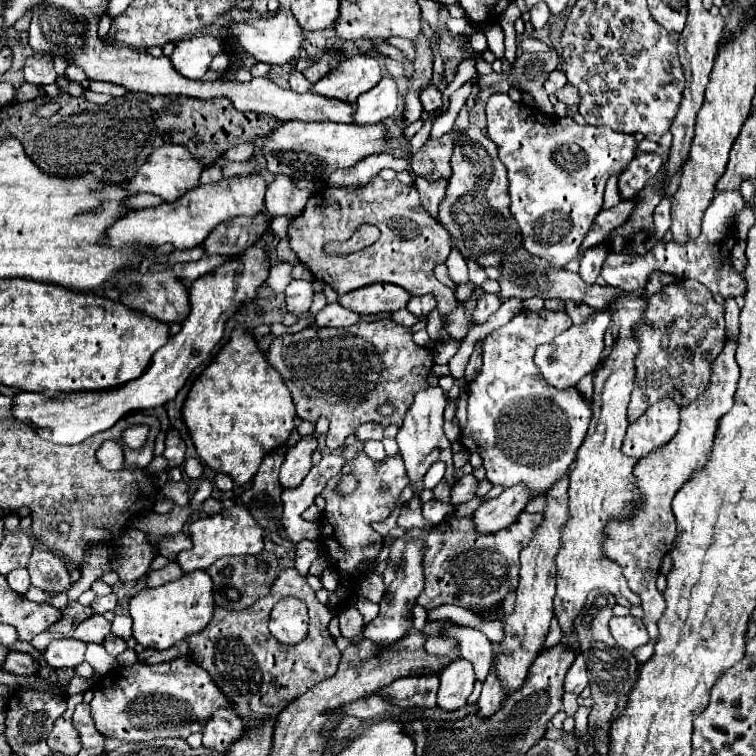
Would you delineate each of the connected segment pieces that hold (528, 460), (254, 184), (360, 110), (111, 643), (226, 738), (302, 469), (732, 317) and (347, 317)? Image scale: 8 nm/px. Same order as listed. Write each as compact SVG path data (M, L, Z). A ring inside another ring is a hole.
M523 309L505 327L495 329L493 333L485 337L487 355L485 355L485 345L483 345L483 367L479 375L467 387L469 419L467 419L467 427L461 433L461 443L467 451L475 451L483 457L487 479L493 485L511 487L523 481L529 485L531 495L543 495L557 479L561 479L563 473L569 471L571 463L575 461L577 449L581 447L589 421L591 421L591 401L585 399L577 387L569 387L567 391L559 391L557 387L553 389L543 379L543 375L539 375L533 363L535 349L543 343L551 343L555 335L567 331L569 327L571 327L571 319L567 317L565 311L547 311L547 309L527 311Z
M259 173L235 175L229 179L225 177L213 185L199 185L173 203L131 211L123 219L119 219L113 227L109 227L107 239L113 247L123 247L123 245L159 247L171 243L177 249L191 249L201 245L203 239L207 239L209 231L215 229L219 223L231 217L239 217L239 215L253 217L255 213L259 213L265 203L265 189L267 189L267 181Z
M383 77L371 91L357 99L357 113L353 123L379 123L395 113L399 105L397 83L391 77Z
M109 633L107 635L107 639L103 641L103 647L107 649L107 653L109 655L113 655L113 657L117 657L119 653L123 653L125 649L127 649L127 645L125 645L125 641L123 639L119 639L117 635L113 635L113 633Z
M219 709L203 725L201 731L203 745L217 751L225 751L235 739L243 735L243 729L245 725L241 723L241 719L235 715L233 709Z
M311 433L311 435L303 435L297 445L287 449L287 455L279 473L279 483L283 487L297 487L303 481L303 477L313 465L311 453L317 449L317 445L319 445L319 435Z
M727 299L725 301L725 321L727 321L727 337L737 343L737 335L739 335L739 307L735 303L735 299Z
M331 303L317 313L315 321L319 327L351 327L361 321L361 315L341 307L339 303Z

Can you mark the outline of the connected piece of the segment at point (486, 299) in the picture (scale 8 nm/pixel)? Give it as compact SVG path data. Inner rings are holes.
M485 293L485 295L479 299L473 317L475 317L477 323L485 323L499 307L501 307L499 297L497 297L497 295L491 295L491 293Z

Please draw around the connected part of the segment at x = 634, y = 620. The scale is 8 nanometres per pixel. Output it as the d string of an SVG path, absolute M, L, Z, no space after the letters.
M633 615L613 617L609 621L609 627L611 627L611 635L617 641L617 645L627 651L633 651L649 641L645 623L639 617L633 617Z

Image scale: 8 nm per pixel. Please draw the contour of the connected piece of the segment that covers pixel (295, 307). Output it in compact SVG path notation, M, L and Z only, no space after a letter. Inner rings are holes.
M293 279L287 289L285 289L285 301L287 309L293 313L303 313L309 311L313 299L312 281L303 281L303 279Z

